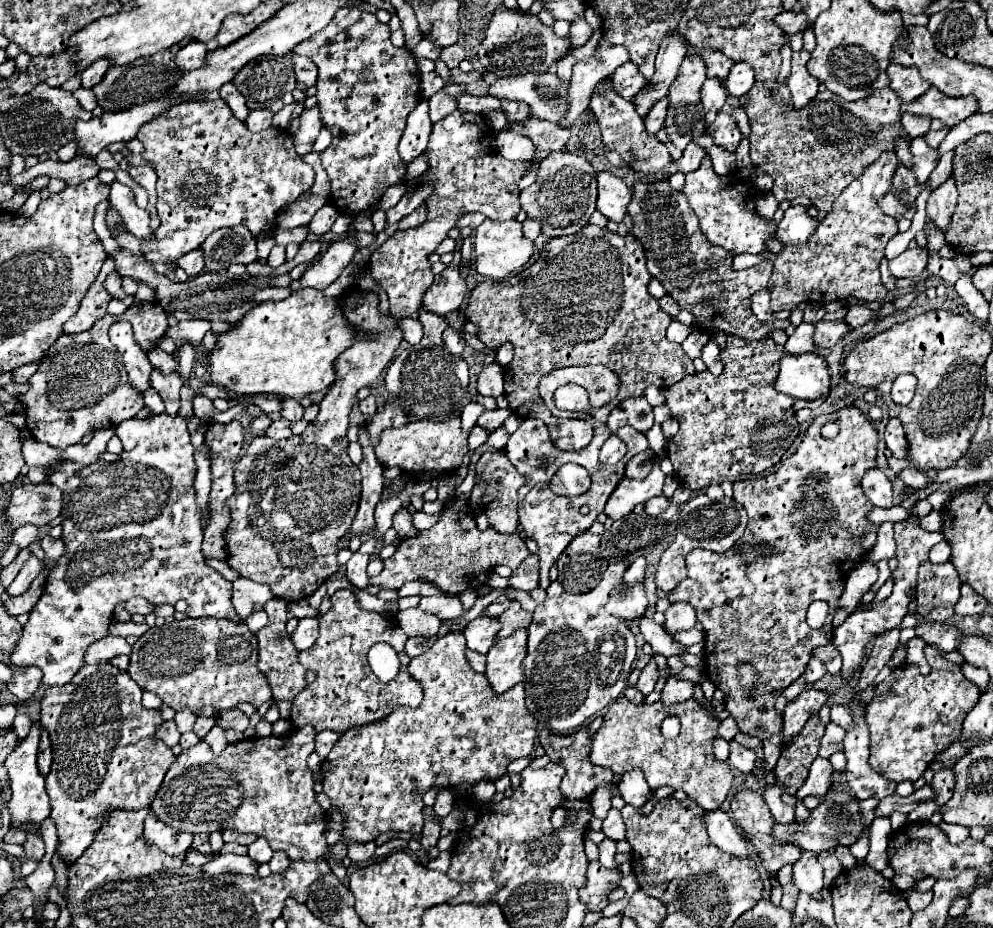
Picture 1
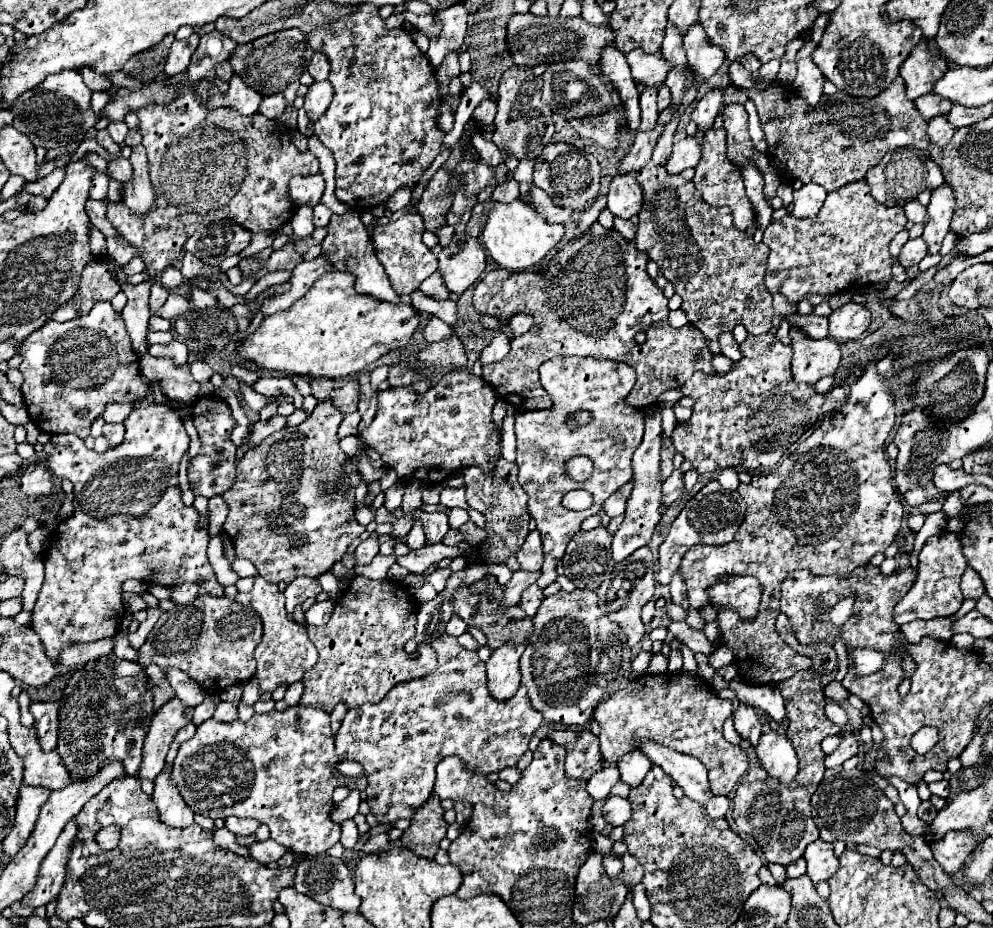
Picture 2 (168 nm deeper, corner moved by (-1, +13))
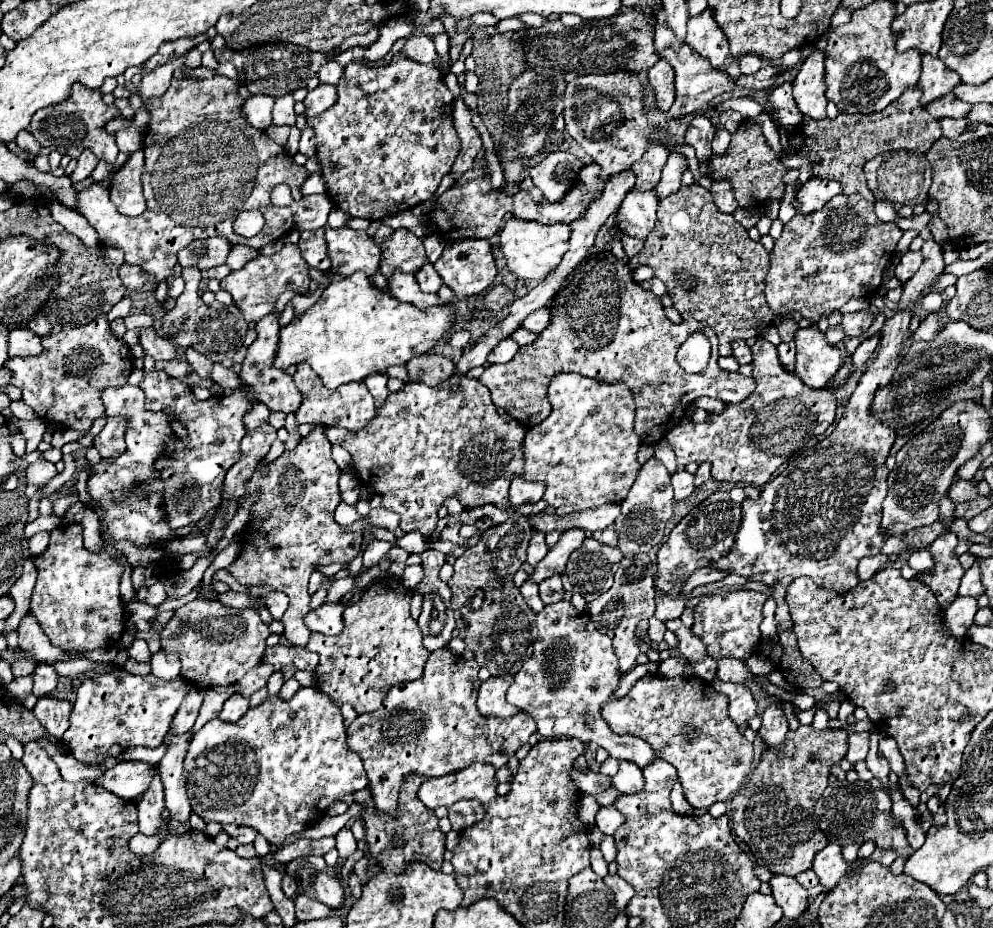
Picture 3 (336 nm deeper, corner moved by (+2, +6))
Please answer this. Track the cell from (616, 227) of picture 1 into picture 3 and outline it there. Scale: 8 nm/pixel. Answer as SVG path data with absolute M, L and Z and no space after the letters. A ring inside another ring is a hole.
M622 235L622 245L624 245L624 251L626 251L626 255L628 257L634 257L634 255L638 255L640 251L642 251L642 247L644 247L644 241L642 239L636 239L636 237L630 237L630 235Z

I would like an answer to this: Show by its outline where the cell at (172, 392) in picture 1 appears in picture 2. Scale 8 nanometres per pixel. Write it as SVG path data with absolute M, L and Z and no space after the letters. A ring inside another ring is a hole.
M173 340L167 346L149 346L149 354L155 358L171 358L177 366L187 364L187 346L179 340Z

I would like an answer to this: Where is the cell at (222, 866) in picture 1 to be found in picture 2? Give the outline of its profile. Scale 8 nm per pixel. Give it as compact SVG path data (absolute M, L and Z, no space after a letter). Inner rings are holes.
M271 838L265 842L253 842L247 850L249 850L249 856L261 864L275 862L287 852L287 848L283 848L281 844L275 844L275 840L271 840Z

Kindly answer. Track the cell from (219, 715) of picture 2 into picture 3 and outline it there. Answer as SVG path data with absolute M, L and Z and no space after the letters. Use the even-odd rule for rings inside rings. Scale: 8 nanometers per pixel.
M234 693L234 695L224 703L224 709L222 709L222 713L220 713L220 719L222 719L222 721L238 721L248 709L250 709L250 699L244 697L244 695Z

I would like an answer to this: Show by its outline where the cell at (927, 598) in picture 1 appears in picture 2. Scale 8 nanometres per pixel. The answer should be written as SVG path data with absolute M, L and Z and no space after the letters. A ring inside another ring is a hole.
M941 530L939 534L931 536L921 552L919 552L919 576L913 584L913 588L907 592L907 596L894 607L893 622L895 624L907 624L911 620L931 620L931 618L947 618L953 616L963 602L963 594L961 594L961 576L967 568L967 560L961 554L961 542L959 536L955 532L949 530Z

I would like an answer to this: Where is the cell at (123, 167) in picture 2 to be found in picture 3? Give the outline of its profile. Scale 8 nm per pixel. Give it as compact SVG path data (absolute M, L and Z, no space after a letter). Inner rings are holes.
M78 83L72 89L70 99L66 99L64 103L58 103L54 107L46 107L40 109L30 123L30 133L34 135L34 139L52 151L60 151L64 155L64 151L80 151L80 149L90 149L94 155L106 159L108 163L116 161L118 155L118 147L116 147L116 139L114 133L106 133L104 125L112 119L120 117L120 111L114 107L114 103L106 105L102 101L102 93L100 91L90 91L86 87L80 87Z

